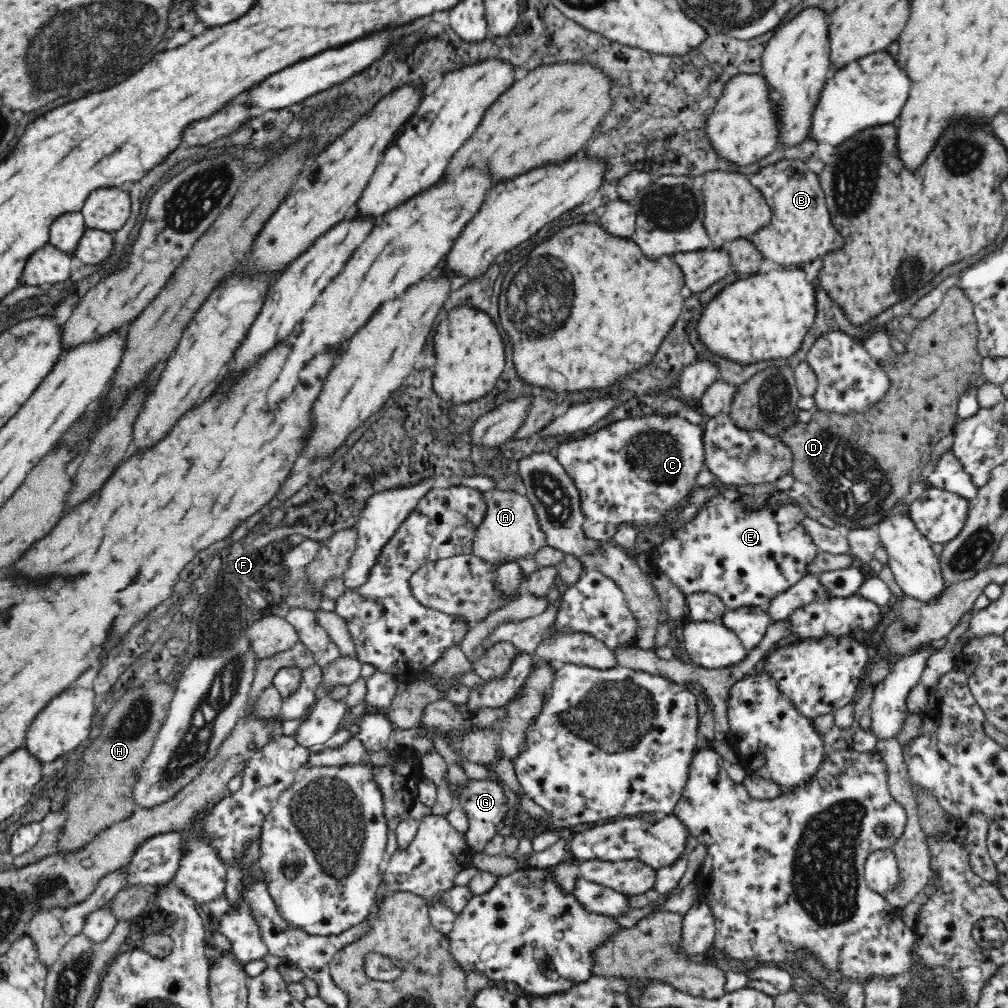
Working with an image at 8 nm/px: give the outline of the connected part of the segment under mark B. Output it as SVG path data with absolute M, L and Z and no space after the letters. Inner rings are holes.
M783 159L750 175L749 181L760 190L771 210L770 222L750 237L764 258L779 265L804 267L814 258L840 248L844 237L838 234L828 210L825 193L816 173L800 159Z

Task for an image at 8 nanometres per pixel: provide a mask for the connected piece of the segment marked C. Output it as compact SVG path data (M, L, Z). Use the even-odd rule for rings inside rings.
M637 413L624 419L617 417L610 424L581 439L570 438L558 442L553 454L578 489L586 536L603 544L613 538L620 522L630 523L639 530L662 524L666 516L676 512L678 502L682 502L698 487L696 478L704 468L702 427L678 414Z

